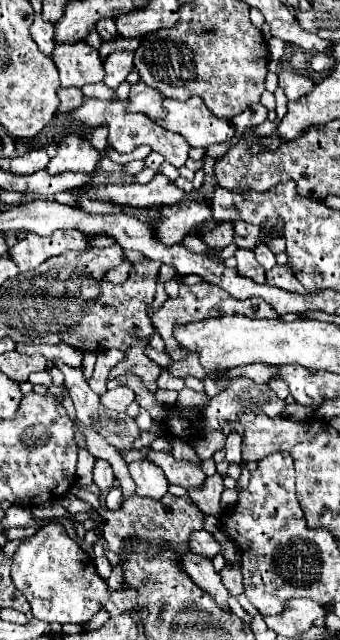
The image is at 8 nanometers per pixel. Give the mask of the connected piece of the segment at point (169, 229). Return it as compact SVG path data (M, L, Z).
M204 157L204 183L200 189L194 189L192 193L188 193L180 203L172 207L162 207L154 227L156 227L156 235L158 241L166 243L166 245L174 245L180 243L186 235L190 235L194 231L194 227L206 219L212 219L212 211L210 211L210 197L214 193L214 189L218 187L216 177L214 177L214 157Z

